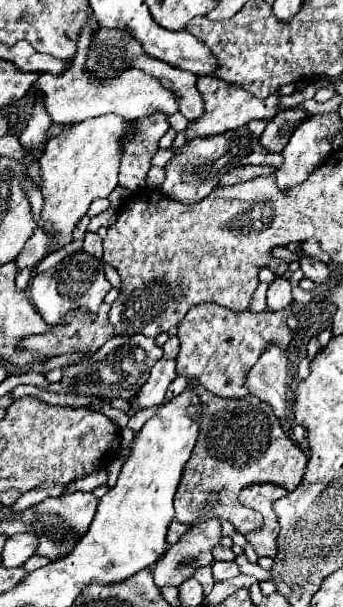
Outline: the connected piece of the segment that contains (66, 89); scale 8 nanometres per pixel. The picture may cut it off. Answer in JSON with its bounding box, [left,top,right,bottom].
[34,16,178,124]

